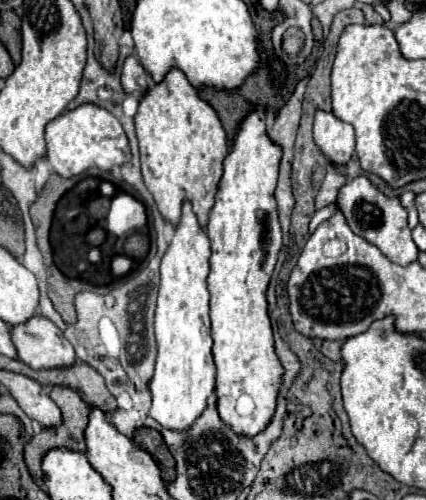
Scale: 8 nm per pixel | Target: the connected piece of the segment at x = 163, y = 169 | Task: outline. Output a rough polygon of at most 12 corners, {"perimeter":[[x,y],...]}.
{"perimeter":[[180,68],[140,98],[144,184],[164,220],[206,226],[228,154]]}

